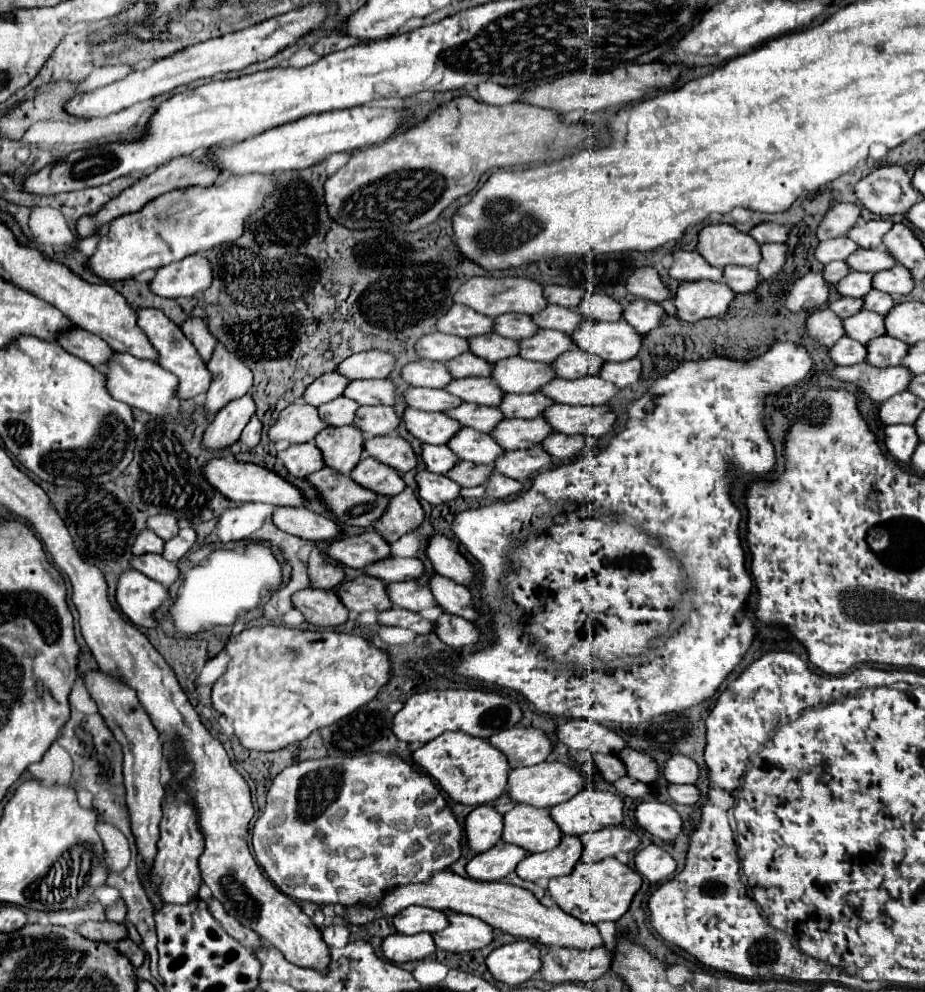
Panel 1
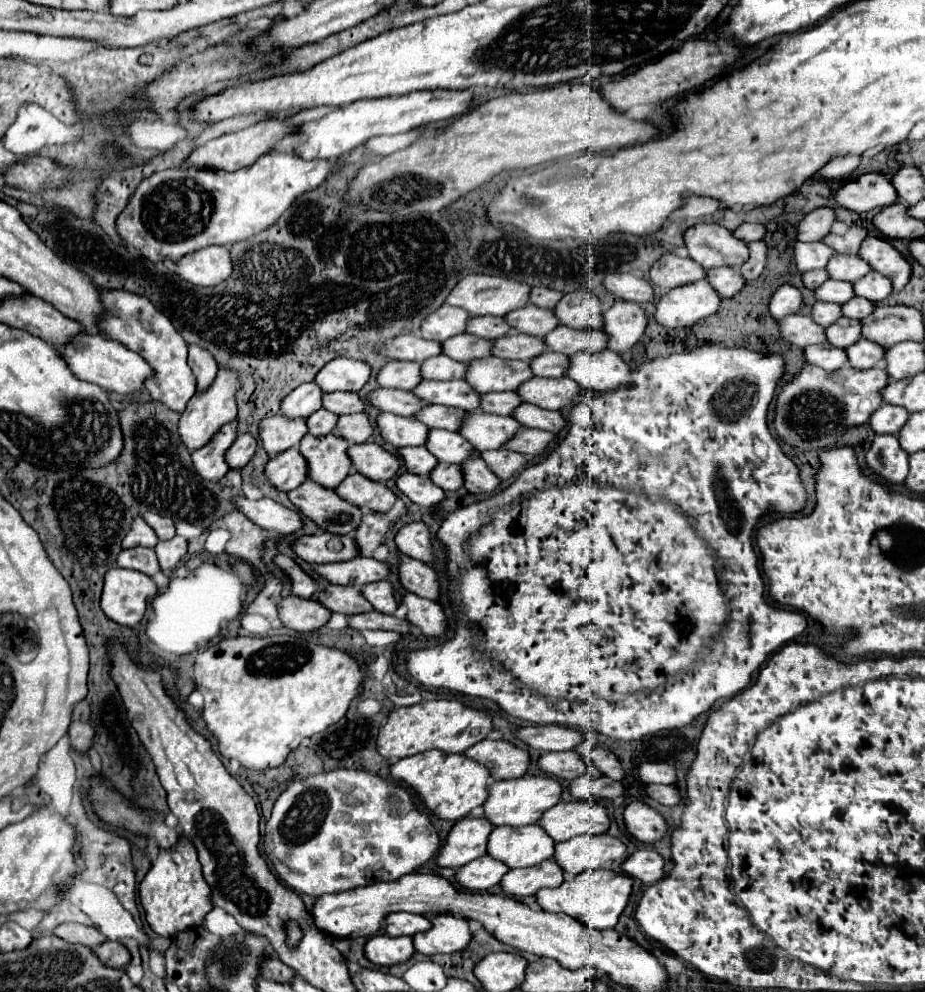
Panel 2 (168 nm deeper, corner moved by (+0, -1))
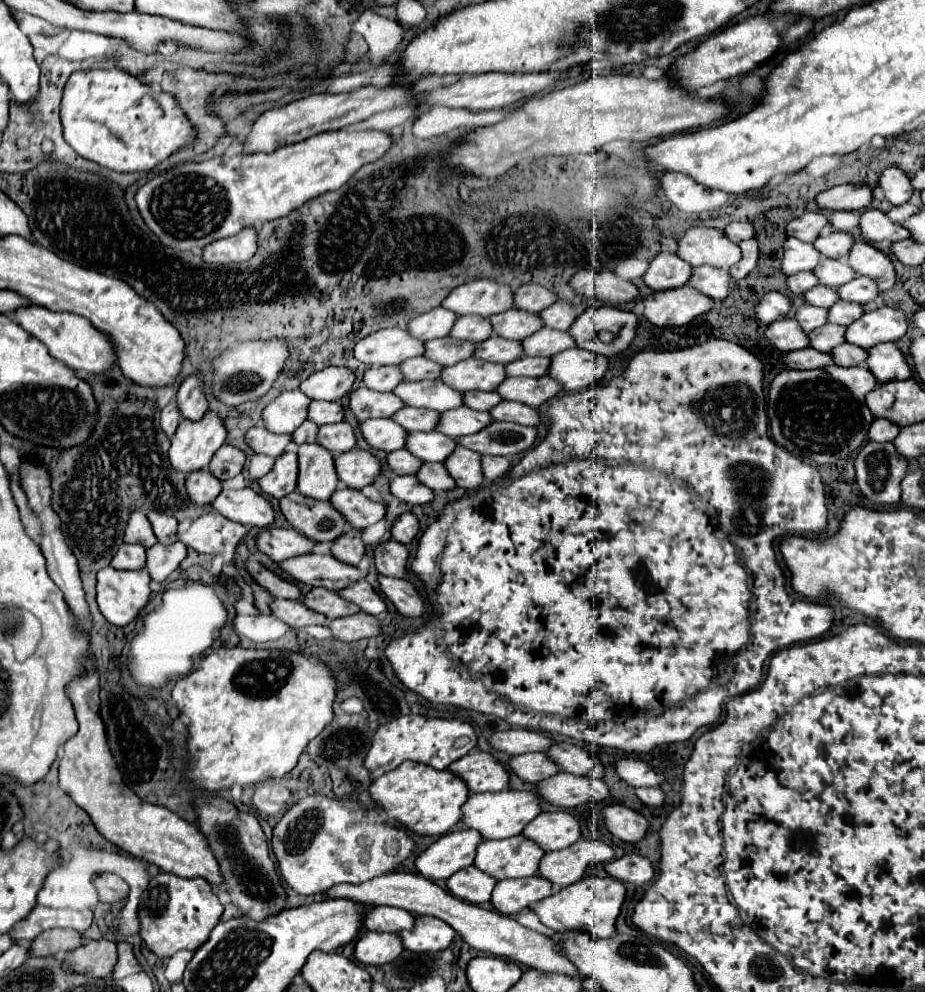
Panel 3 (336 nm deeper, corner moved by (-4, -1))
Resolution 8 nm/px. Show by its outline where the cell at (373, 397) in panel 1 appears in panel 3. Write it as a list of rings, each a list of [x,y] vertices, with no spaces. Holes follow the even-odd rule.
[[[312,401],[308,409],[308,419],[318,425],[340,423],[344,419],[344,407],[338,401]]]

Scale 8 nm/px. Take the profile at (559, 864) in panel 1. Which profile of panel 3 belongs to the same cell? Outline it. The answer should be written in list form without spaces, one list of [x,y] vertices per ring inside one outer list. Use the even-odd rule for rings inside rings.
[[[540,875],[528,879],[502,879],[492,891],[492,905],[496,911],[512,915],[548,895],[552,895],[552,883],[540,879]]]

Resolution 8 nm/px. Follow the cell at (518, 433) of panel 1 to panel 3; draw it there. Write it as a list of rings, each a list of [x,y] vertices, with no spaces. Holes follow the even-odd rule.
[[[462,405],[458,409],[442,413],[438,431],[448,435],[448,437],[466,437],[466,435],[474,435],[476,431],[482,431],[492,421],[494,419],[490,413],[472,411],[470,407]]]

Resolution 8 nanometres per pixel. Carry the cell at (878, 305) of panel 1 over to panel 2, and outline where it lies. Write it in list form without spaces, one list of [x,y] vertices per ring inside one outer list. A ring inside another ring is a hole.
[[[852,297],[848,303],[844,303],[842,317],[864,319],[864,315],[870,315],[872,309],[874,309],[874,303],[868,303],[866,299],[860,299],[860,297]]]

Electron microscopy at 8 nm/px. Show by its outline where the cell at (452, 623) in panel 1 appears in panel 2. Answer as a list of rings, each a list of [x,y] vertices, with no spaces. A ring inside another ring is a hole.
[[[404,593],[400,603],[408,607],[408,623],[418,627],[426,637],[440,637],[446,633],[446,615],[436,601],[422,599],[416,593]]]

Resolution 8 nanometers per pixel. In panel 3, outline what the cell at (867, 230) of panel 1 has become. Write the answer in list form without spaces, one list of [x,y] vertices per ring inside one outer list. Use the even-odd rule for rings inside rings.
[[[832,231],[826,237],[818,237],[814,241],[814,247],[830,259],[842,259],[848,255],[848,251],[852,249],[854,237],[850,233],[842,233],[842,231]]]

